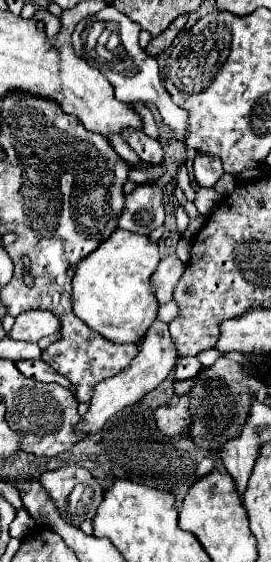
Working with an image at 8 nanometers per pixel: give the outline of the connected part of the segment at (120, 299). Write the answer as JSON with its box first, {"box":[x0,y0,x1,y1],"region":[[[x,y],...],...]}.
{"box":[72,229,160,343],"region":[[[116,229],[86,261],[80,261],[72,281],[74,313],[112,343],[138,343],[158,313],[158,301],[150,281],[158,263],[160,253],[156,241],[150,241],[148,235]]]}

